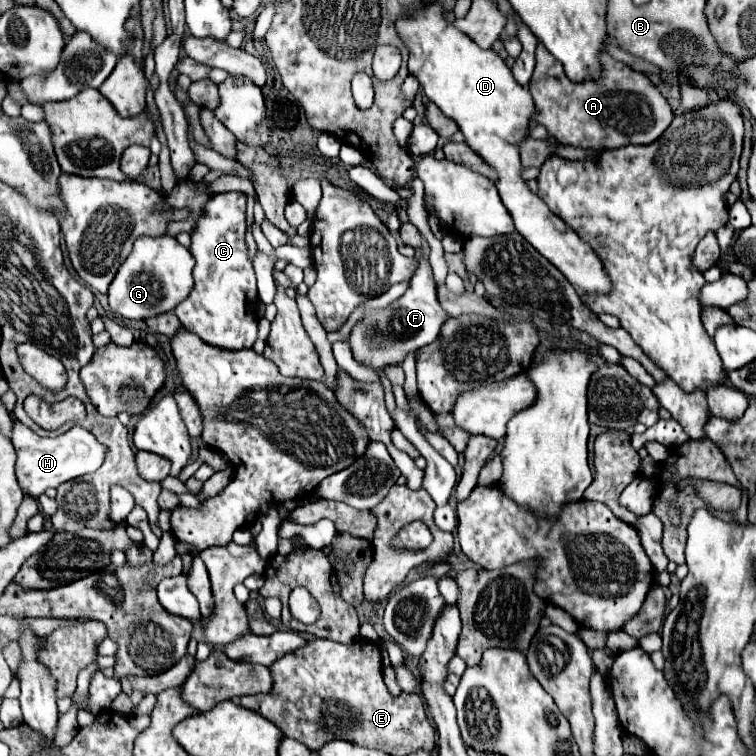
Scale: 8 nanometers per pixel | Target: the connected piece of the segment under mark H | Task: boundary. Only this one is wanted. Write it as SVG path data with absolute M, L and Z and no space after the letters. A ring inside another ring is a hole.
M15 421L11 429L11 443L17 451L15 471L19 485L33 499L39 499L39 495L45 493L45 489L49 487L59 487L65 481L97 471L105 459L105 447L83 427L71 427L63 435L51 439L51 437L39 437L21 421Z

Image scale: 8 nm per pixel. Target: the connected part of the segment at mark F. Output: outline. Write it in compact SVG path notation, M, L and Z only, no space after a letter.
M425 257L419 259L419 269L413 275L413 281L405 295L393 301L387 309L369 313L359 325L353 327L349 335L349 343L353 349L353 357L365 367L383 369L385 365L401 363L409 351L421 349L435 341L441 333L443 323L449 319L445 309L441 309L437 301L437 285L433 281L431 265Z

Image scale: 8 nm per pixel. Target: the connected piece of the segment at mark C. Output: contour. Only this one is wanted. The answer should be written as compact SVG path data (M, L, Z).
M235 191L217 193L213 199L209 199L191 235L191 253L195 257L195 287L189 297L173 311L187 331L193 331L213 347L229 351L251 349L257 341L255 309L259 297L255 287L255 271L247 257L245 245L245 205L245 193Z

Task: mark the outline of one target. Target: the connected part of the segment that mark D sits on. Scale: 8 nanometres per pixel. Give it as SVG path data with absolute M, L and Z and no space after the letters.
M425 5L419 13L415 13L413 17L405 17L405 21L397 21L397 33L401 35L403 43L409 49L409 73L413 77L417 77L417 81L423 87L423 93L447 115L451 117L457 125L459 131L465 135L465 143L479 155L483 157L483 161L487 161L487 165L491 169L495 169L497 173L497 191L501 195L503 205L507 207L507 211L513 217L515 229L547 259L551 261L569 281L573 287L577 287L577 291L599 291L599 293L607 293L611 283L609 277L599 261L599 257L595 255L595 251L581 241L581 237L577 237L577 233L565 225L561 219L557 219L545 202L538 196L533 195L525 183L525 179L521 177L521 173L525 171L525 167L521 165L519 159L519 145L521 141L529 135L533 117L537 115L537 107L531 99L531 93L527 87L521 87L513 75L511 69L505 65L505 61L491 49L479 49L465 33L461 33L459 29L455 29L451 23L445 23L443 13L441 13L441 5Z

